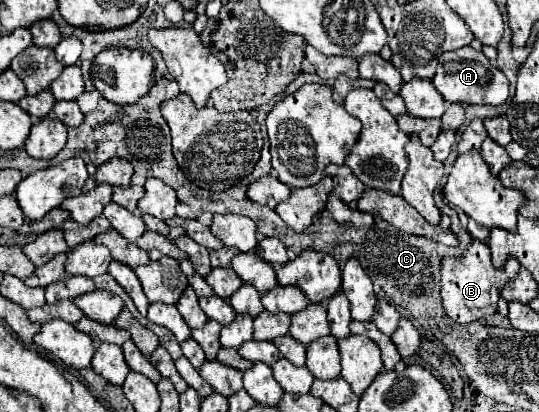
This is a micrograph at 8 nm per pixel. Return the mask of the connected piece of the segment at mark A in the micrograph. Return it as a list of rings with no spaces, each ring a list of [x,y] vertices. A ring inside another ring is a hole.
[[[461,47],[441,55],[437,73],[431,81],[443,95],[443,99],[449,103],[473,103],[473,105],[497,107],[503,105],[509,97],[507,77],[495,65],[491,65],[481,51],[475,51],[473,47]]]

